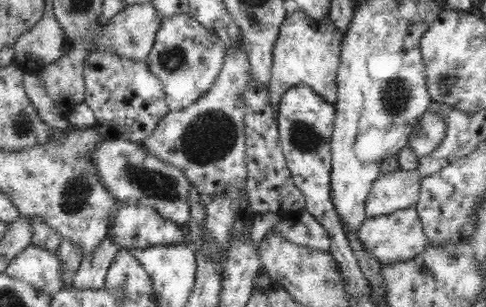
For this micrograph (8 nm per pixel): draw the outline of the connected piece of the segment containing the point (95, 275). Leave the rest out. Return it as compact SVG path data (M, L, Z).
M107 236L89 258L84 258L73 278L73 287L78 290L102 291L104 276L119 251Z

